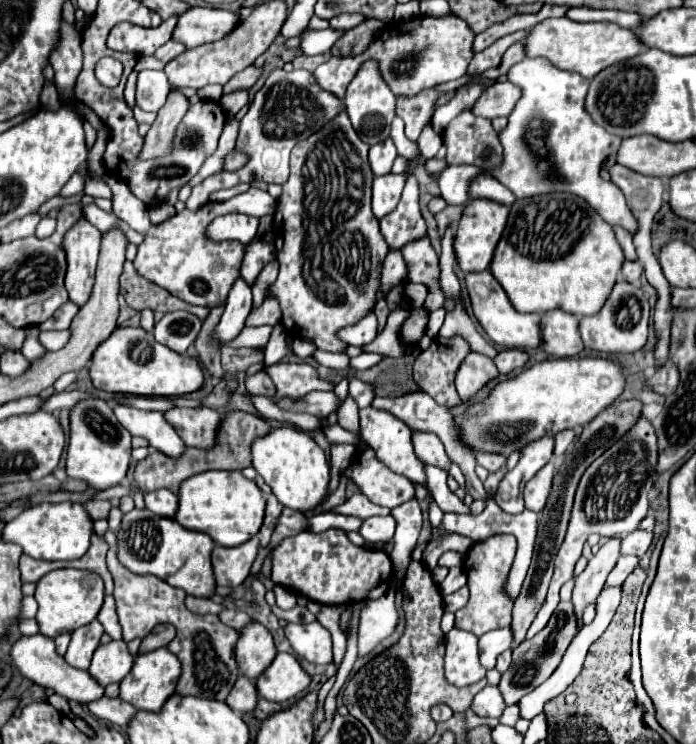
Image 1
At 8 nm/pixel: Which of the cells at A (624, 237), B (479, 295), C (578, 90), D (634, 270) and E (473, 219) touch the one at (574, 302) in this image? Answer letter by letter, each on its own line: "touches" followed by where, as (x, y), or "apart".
A: touches (619, 243)
B: touches (508, 296)
C: touches (576, 195)
D: touches (620, 270)
E: touches (499, 239)

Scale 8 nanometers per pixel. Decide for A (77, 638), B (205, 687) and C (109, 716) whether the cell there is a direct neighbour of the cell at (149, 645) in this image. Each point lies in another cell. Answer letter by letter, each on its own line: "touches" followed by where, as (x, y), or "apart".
A: apart
B: touches (150, 628)
C: apart

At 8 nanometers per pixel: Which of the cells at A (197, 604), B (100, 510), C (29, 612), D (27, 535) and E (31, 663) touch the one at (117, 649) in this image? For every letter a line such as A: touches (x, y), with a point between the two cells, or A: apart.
A: apart
B: apart
C: apart
D: apart
E: touches (95, 679)

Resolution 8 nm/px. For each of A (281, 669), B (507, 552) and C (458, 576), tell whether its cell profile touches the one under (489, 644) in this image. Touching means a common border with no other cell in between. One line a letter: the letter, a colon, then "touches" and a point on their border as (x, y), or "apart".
A: apart
B: touches (493, 629)
C: apart

